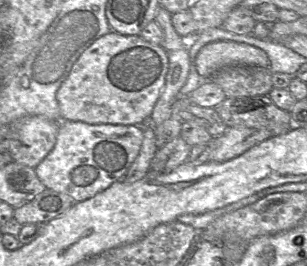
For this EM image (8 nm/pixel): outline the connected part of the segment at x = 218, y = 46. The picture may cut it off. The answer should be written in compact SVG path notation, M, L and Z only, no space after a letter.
M215 41L206 44L198 52L195 67L203 80L225 66L246 65L269 68L267 54L254 46L234 41Z

